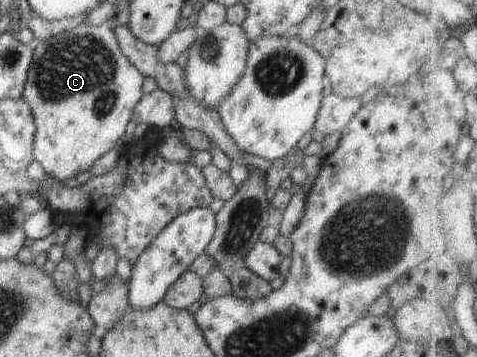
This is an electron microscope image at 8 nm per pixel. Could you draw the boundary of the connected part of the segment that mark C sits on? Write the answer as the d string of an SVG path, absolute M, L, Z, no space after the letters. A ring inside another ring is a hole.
M116 17L100 26L80 23L72 30L36 41L33 45L32 66L28 70L22 98L30 106L36 125L33 156L42 164L47 178L70 180L90 170L94 162L116 146L132 119L134 106L143 95L143 74L122 54L114 34Z

